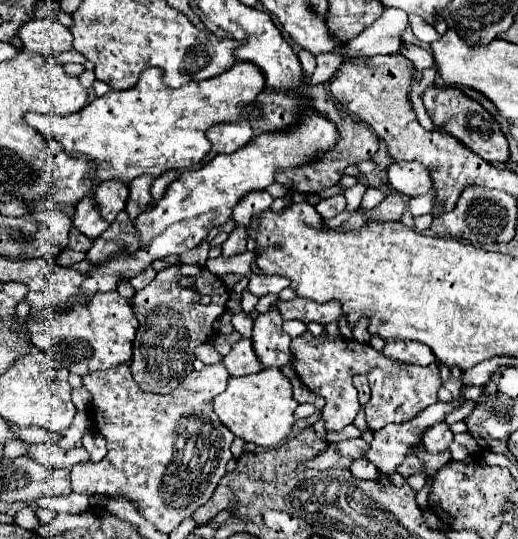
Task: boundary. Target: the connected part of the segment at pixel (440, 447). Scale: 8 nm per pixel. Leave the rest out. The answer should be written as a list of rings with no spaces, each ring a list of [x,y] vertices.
[[[437,422],[437,426],[431,426],[423,434],[423,446],[425,446],[425,450],[429,454],[445,452],[451,440],[453,440],[453,434],[451,434],[451,430],[449,430],[449,426],[445,422]]]

